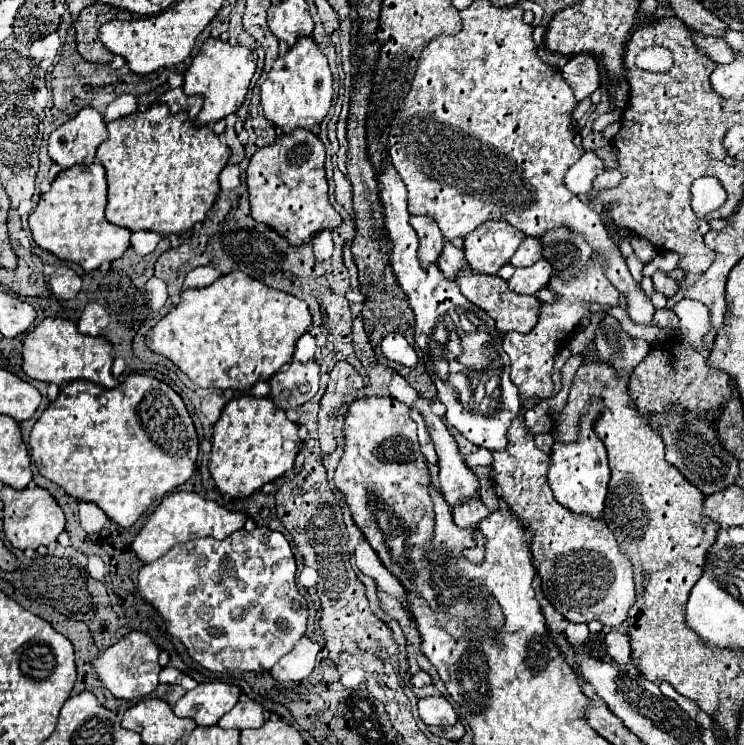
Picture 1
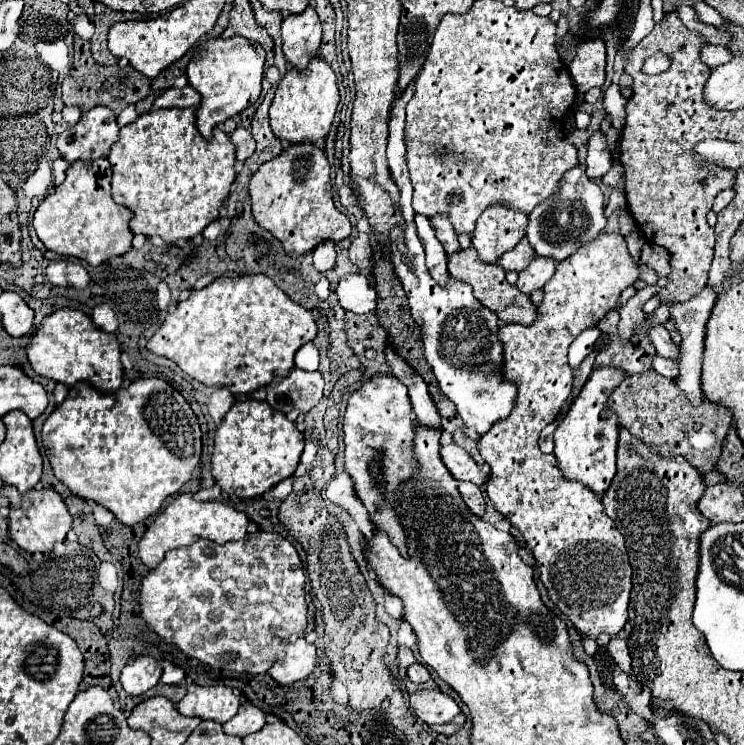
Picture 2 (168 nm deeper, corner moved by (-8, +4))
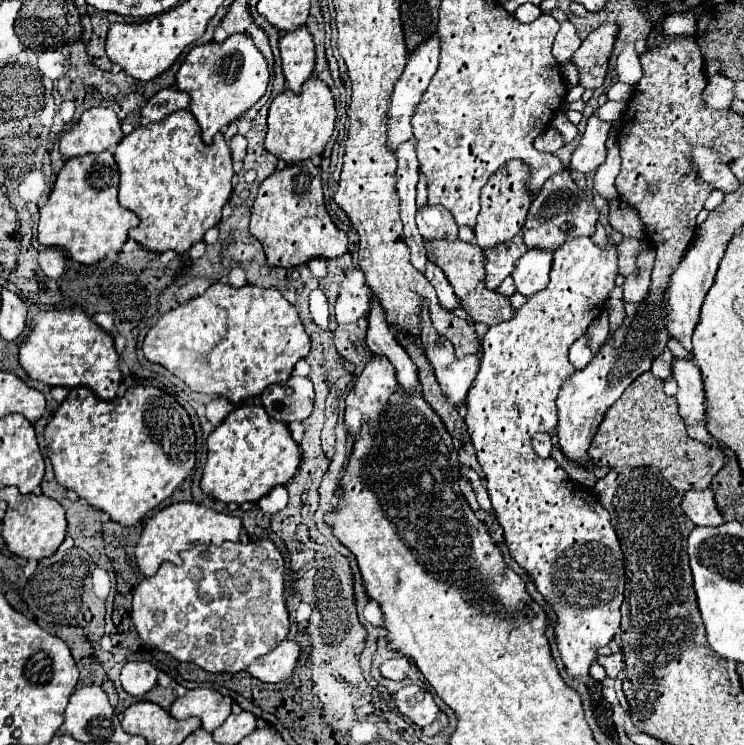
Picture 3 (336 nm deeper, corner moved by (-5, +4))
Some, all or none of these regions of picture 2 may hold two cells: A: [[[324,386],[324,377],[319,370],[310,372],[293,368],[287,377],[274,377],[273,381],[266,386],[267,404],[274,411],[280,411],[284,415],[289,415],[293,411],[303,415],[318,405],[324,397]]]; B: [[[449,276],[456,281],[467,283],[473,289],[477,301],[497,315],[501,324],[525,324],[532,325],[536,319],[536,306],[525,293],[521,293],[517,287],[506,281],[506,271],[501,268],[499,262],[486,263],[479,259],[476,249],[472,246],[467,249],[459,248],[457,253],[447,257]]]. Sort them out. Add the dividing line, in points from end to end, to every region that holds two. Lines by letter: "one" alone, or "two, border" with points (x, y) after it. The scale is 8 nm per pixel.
A: one
B: one

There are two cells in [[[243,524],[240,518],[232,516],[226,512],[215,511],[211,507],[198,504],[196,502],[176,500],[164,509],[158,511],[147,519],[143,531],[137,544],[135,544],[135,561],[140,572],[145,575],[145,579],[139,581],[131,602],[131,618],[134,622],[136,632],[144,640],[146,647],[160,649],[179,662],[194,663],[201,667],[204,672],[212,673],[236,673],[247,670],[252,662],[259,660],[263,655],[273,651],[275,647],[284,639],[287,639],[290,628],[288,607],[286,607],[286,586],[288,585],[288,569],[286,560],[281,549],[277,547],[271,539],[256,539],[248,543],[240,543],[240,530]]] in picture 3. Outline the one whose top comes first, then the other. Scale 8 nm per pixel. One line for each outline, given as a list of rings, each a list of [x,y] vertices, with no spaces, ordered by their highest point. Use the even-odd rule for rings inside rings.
[[[176,500],[147,519],[137,544],[135,561],[140,572],[152,577],[163,561],[178,562],[179,553],[196,544],[223,545],[227,541],[239,542],[243,524],[240,518],[196,502]]]
[[[256,539],[248,543],[227,541],[223,545],[196,544],[186,551],[179,553],[178,562],[163,561],[158,571],[152,577],[145,577],[139,581],[131,602],[131,618],[134,622],[136,632],[144,640],[146,647],[160,649],[179,662],[194,663],[201,667],[204,672],[212,673],[236,673],[247,670],[252,662],[259,660],[263,655],[273,651],[275,647],[284,639],[287,639],[290,628],[288,607],[286,607],[286,586],[288,585],[288,569],[286,560],[281,549],[277,547],[271,539]]]

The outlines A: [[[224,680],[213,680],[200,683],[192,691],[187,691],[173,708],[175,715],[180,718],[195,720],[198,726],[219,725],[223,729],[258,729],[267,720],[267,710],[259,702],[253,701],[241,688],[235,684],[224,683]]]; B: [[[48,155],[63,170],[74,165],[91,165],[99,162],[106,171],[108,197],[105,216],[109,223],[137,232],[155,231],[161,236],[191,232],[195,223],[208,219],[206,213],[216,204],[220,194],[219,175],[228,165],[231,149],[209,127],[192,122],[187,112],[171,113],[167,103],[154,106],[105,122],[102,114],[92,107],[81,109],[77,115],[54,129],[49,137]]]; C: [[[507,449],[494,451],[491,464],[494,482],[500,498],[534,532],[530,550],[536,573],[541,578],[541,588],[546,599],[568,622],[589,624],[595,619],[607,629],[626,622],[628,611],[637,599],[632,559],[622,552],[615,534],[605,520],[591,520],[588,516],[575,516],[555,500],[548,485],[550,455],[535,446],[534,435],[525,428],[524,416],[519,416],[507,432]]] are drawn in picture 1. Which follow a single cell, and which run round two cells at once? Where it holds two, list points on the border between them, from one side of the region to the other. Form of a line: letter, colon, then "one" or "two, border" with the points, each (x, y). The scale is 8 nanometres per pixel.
A: two, border (242, 693), (236, 700), (236, 703), (216, 724)
B: two, border (106, 122), (106, 137), (95, 151), (95, 158), (97, 160)
C: one

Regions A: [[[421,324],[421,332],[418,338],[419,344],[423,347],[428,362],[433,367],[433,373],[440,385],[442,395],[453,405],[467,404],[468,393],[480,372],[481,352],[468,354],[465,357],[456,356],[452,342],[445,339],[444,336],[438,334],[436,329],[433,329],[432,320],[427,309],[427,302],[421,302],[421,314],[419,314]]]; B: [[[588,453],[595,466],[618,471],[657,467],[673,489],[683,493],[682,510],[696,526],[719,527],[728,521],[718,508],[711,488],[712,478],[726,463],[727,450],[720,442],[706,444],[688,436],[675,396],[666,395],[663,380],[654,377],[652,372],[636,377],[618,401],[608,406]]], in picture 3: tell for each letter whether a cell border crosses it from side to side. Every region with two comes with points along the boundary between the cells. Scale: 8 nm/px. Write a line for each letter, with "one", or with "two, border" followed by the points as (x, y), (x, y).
A: one
B: two, border (710, 488), (691, 489), (683, 494)

